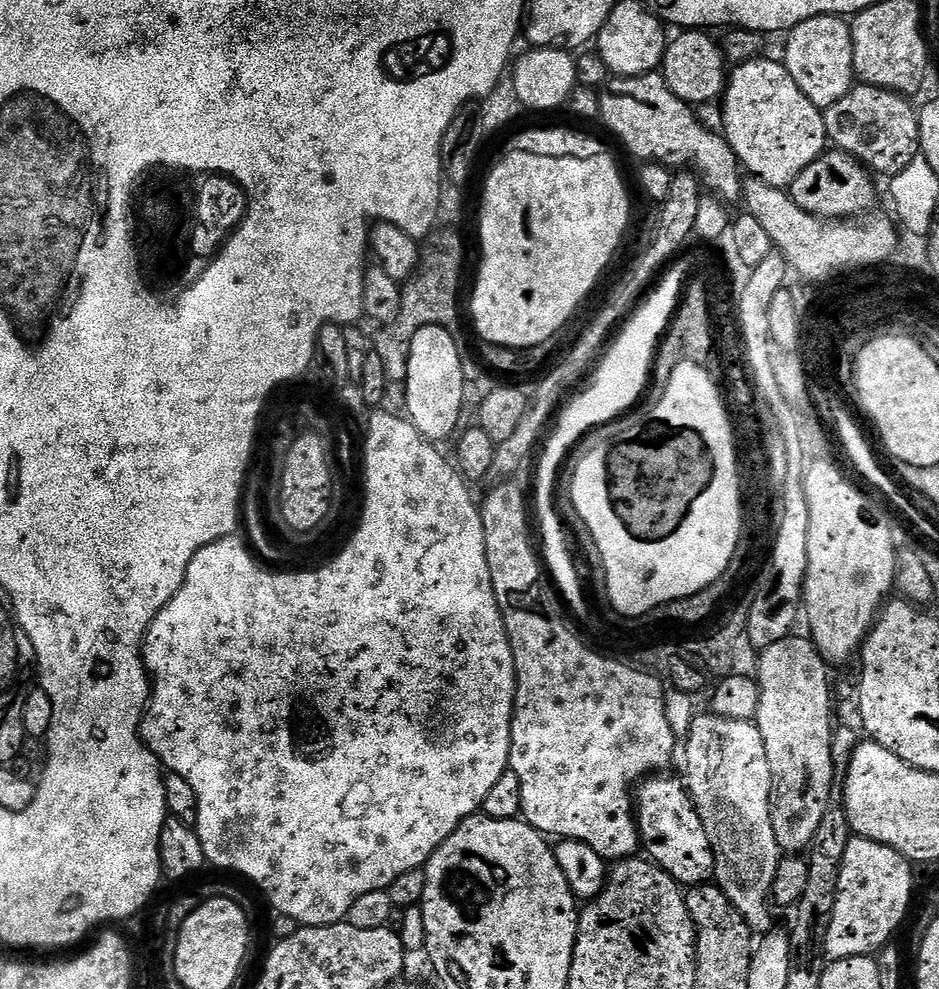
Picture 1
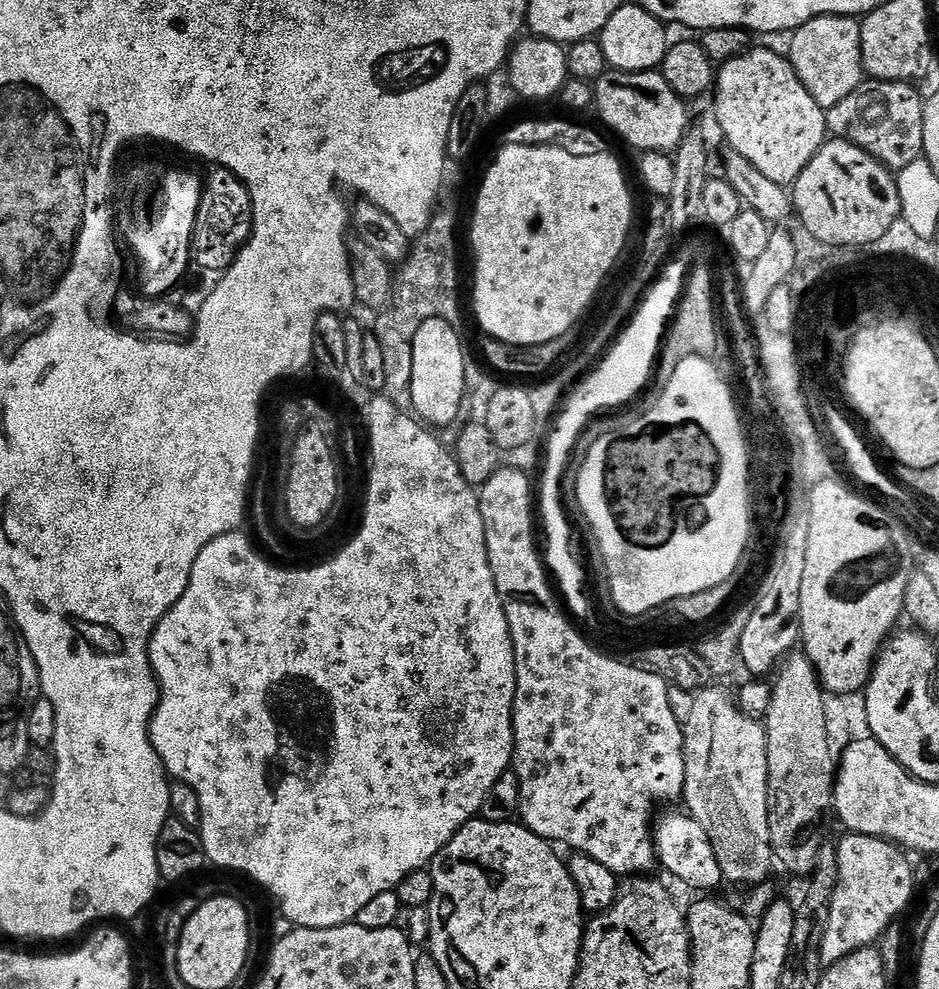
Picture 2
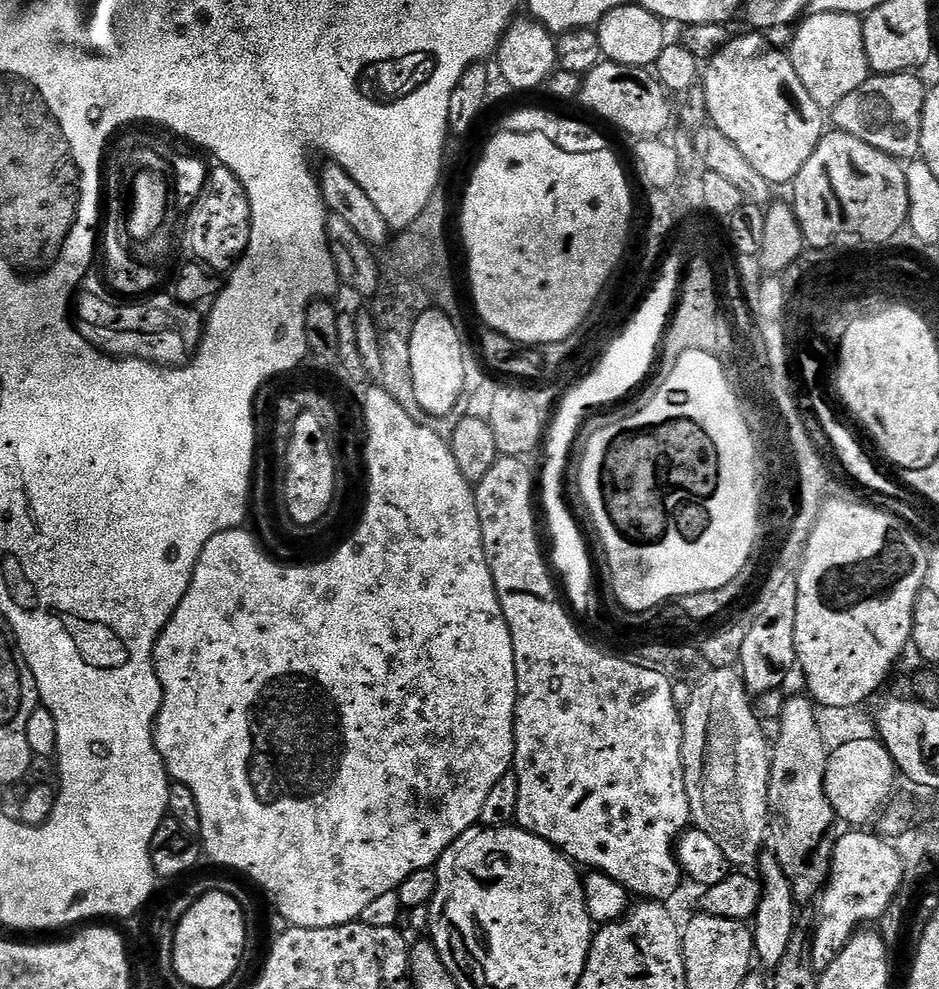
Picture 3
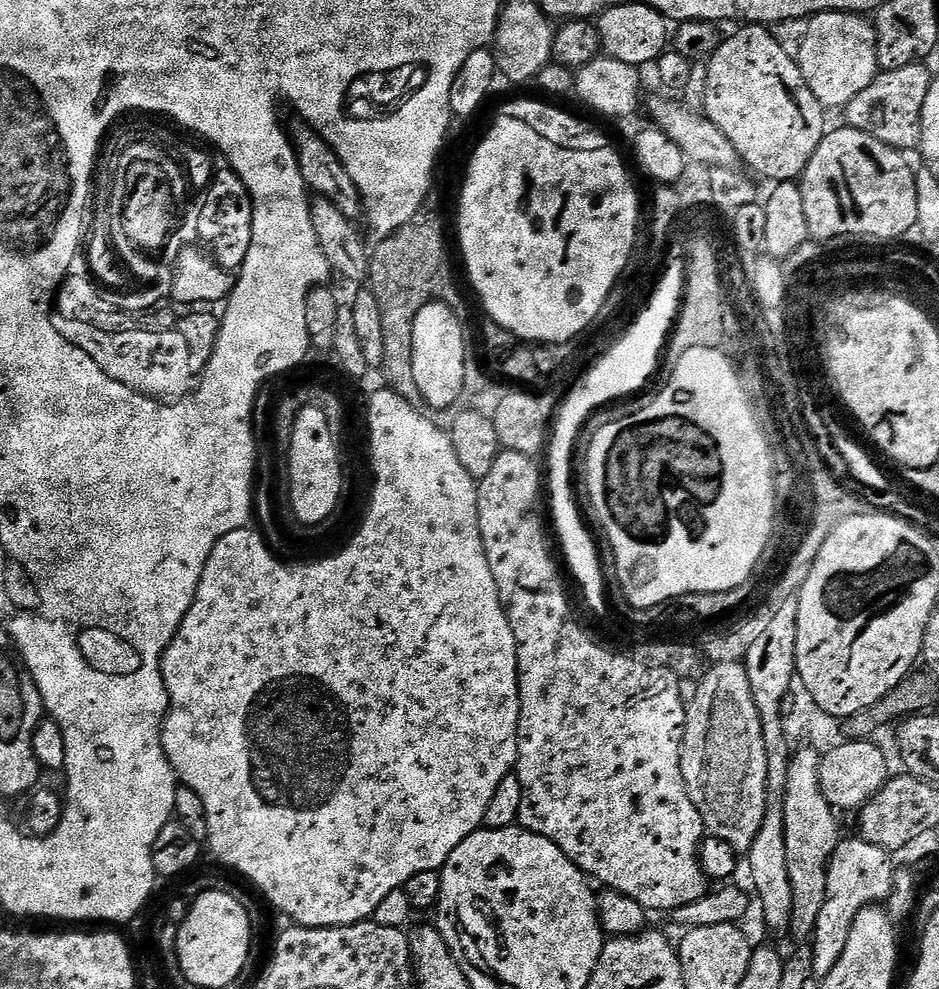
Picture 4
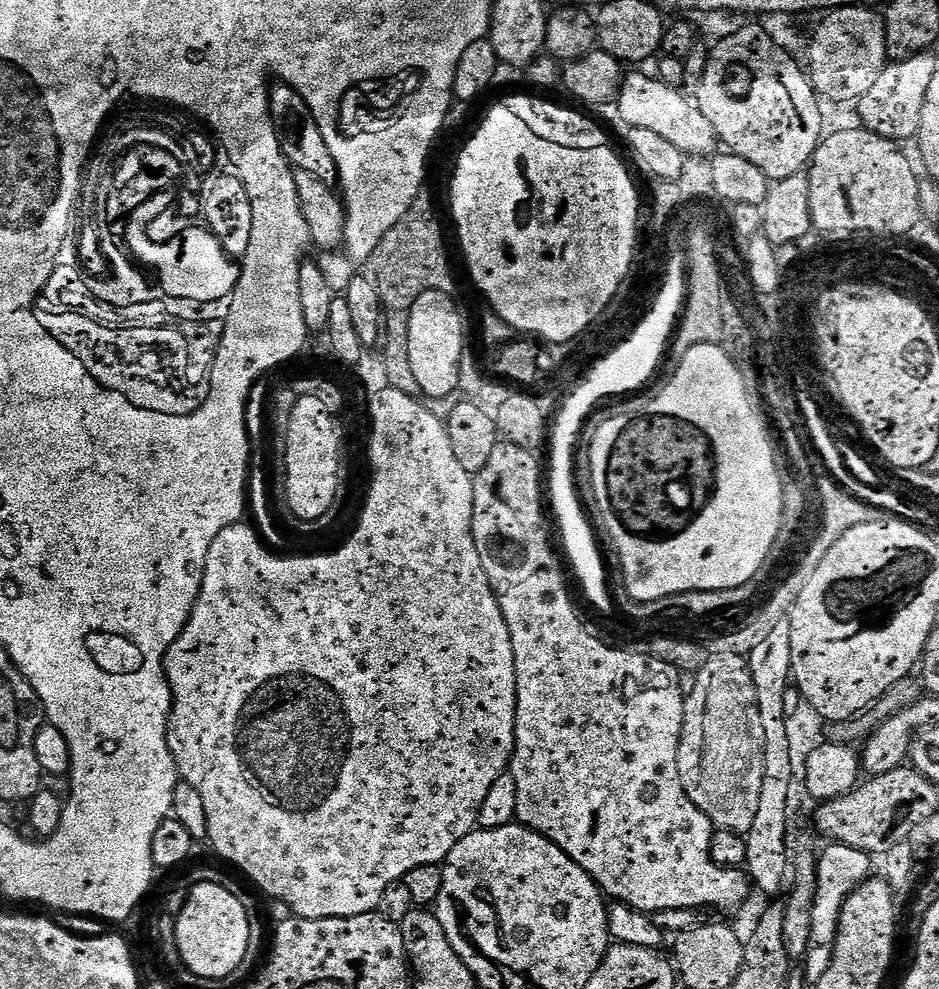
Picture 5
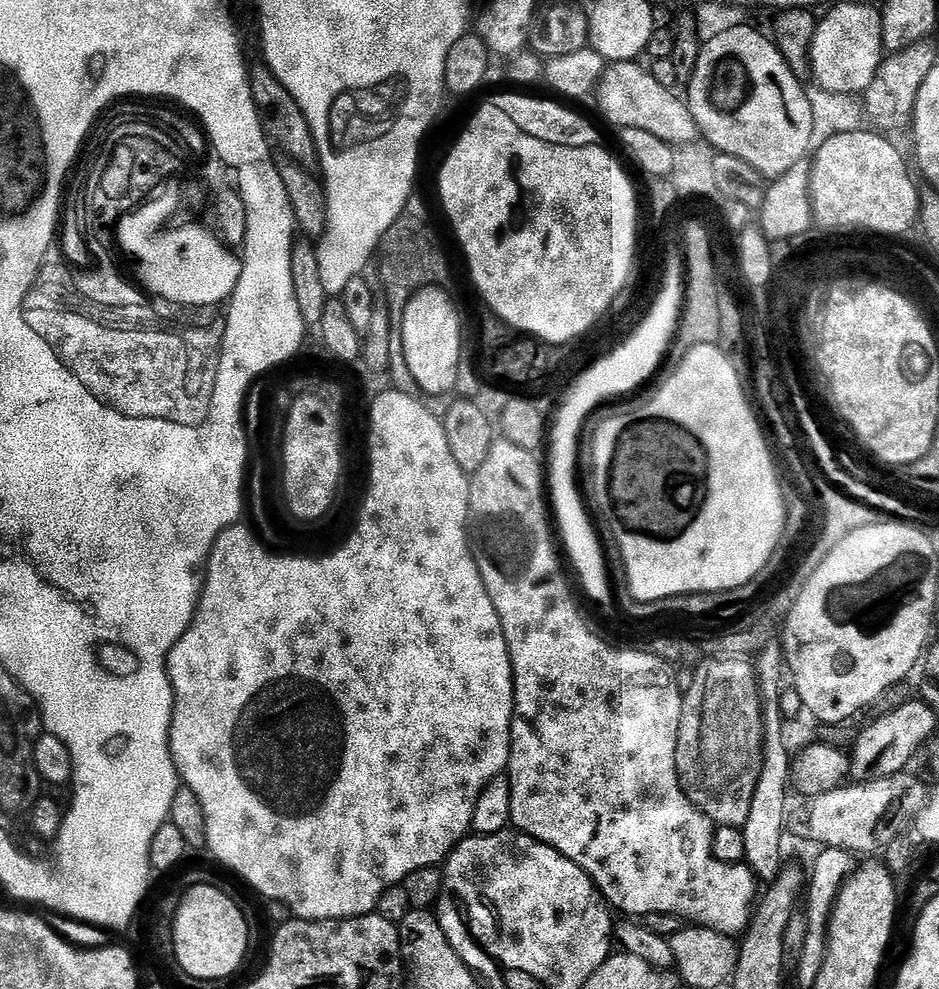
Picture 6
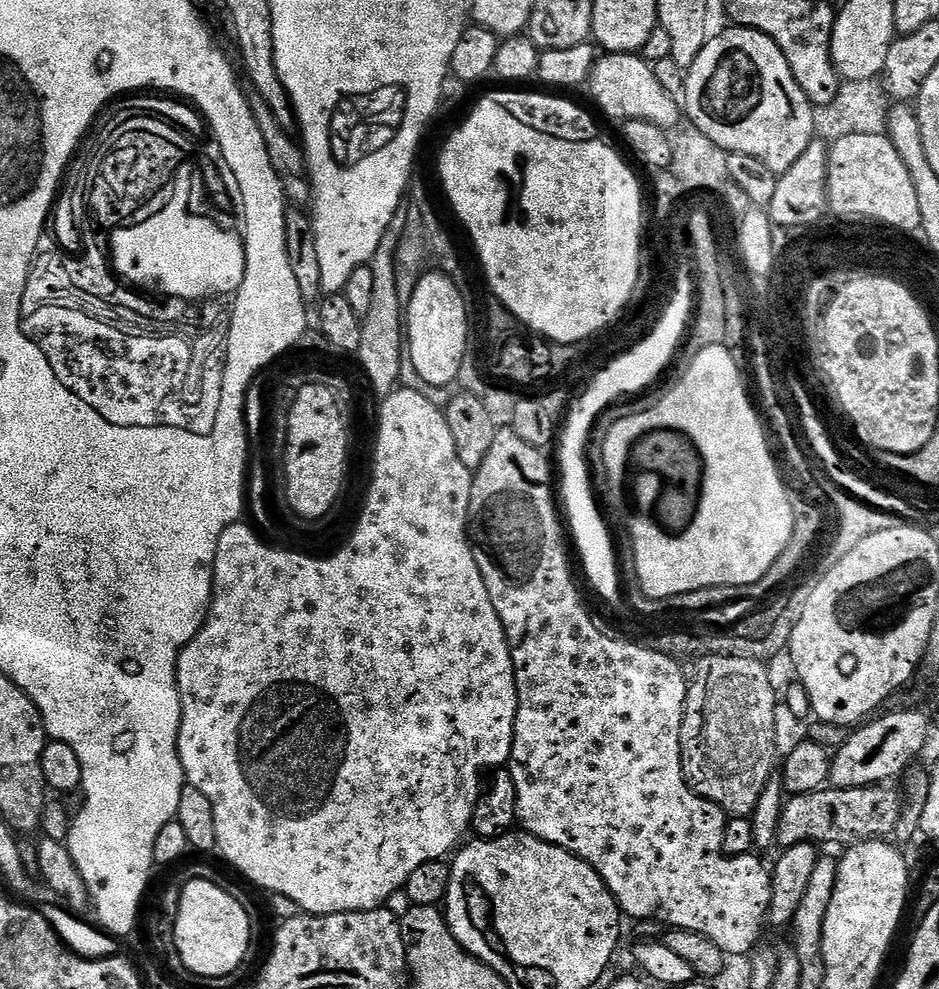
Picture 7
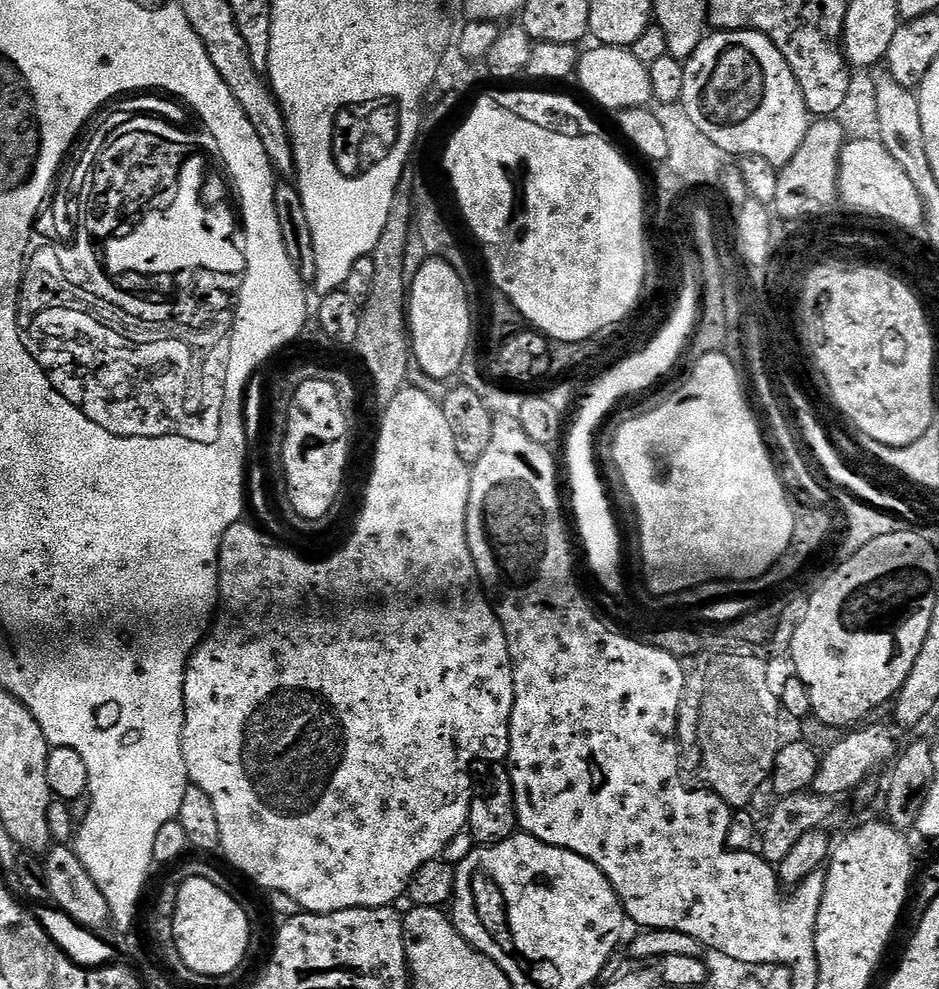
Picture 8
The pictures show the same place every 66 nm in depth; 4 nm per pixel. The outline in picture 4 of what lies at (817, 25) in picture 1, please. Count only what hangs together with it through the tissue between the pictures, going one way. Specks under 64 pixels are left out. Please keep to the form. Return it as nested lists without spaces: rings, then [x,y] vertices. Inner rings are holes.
[[[818,12],[807,21],[808,29],[800,40],[798,63],[810,94],[825,109],[843,110],[855,96],[874,82],[876,62],[876,29],[871,19],[854,12]]]

